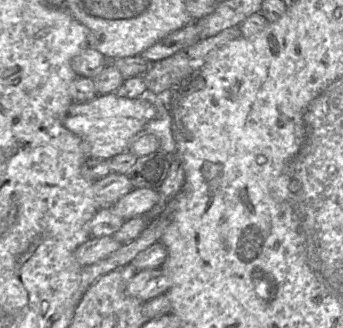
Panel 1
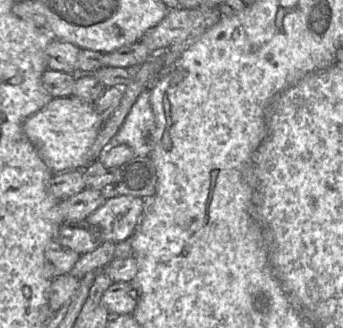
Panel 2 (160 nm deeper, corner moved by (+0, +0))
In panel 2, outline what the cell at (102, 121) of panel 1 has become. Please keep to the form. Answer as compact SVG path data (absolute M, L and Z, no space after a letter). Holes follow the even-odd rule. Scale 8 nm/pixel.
M74 97L53 98L23 123L23 131L53 174L82 169L90 163L91 147L103 125L93 103Z

